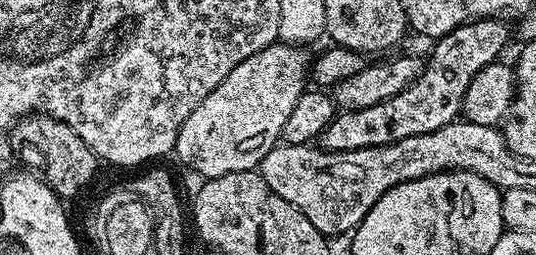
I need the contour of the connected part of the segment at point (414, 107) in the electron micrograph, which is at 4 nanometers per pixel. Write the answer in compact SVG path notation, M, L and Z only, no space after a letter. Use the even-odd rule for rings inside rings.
M500 18L472 20L439 37L427 57L422 74L402 94L366 110L340 112L318 138L326 152L362 150L386 146L414 134L442 130L461 115L470 82L486 66L501 59L500 51L508 44L508 28Z

